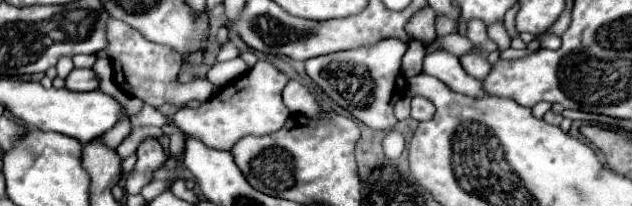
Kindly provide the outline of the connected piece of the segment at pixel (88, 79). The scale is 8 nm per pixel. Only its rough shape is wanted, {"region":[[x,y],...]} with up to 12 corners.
{"region":[[73,69],[65,79],[69,91],[97,89],[91,69]]}

